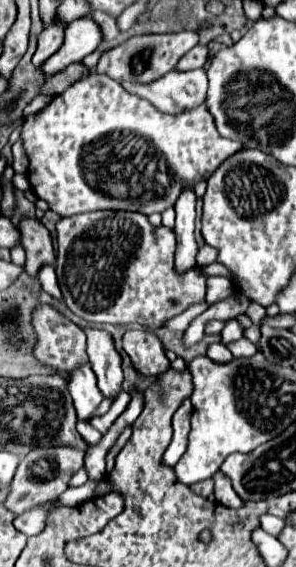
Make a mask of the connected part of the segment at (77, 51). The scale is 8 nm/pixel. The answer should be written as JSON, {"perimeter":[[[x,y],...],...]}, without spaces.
{"perimeter":[[[79,17],[67,25],[65,43],[55,55],[47,59],[47,65],[43,65],[41,71],[45,75],[55,75],[57,71],[63,71],[71,63],[83,61],[83,57],[93,53],[101,41],[103,33],[99,25],[91,17]]]}

